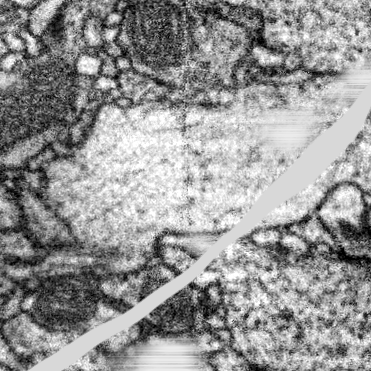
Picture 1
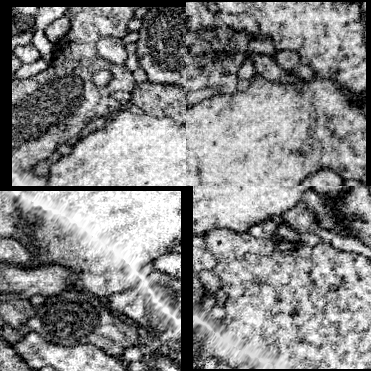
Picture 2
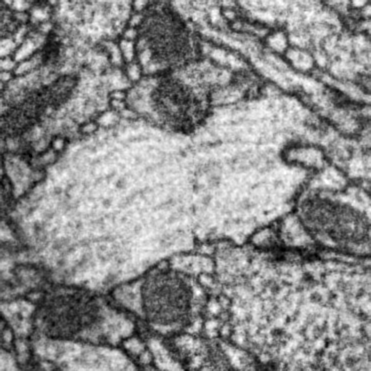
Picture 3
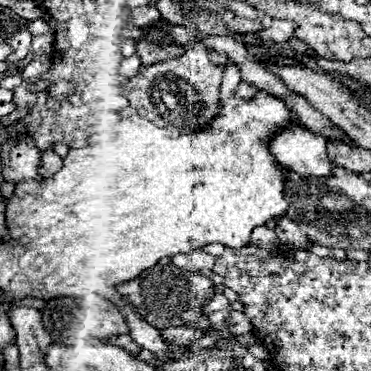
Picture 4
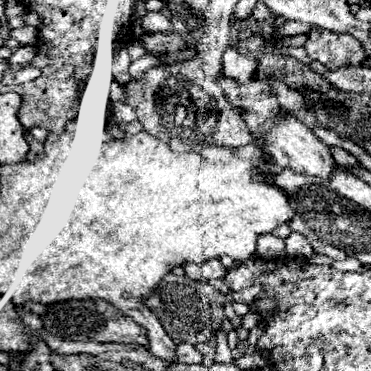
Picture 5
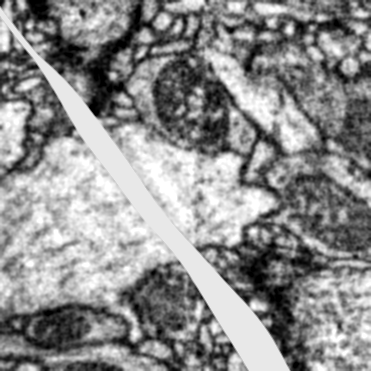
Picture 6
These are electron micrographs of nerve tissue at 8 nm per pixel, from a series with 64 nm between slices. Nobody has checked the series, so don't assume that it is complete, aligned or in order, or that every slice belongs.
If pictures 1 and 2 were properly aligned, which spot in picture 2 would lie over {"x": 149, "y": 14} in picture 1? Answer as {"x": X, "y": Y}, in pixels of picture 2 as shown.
{"x": 162, "y": 24}

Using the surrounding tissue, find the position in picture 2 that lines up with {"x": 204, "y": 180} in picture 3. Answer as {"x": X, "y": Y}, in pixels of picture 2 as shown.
{"x": 193, "y": 177}

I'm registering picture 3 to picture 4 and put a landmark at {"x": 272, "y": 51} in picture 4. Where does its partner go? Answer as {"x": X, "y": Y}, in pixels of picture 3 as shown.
{"x": 274, "y": 59}

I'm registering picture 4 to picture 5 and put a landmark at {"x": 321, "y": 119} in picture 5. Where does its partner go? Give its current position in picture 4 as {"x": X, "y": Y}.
{"x": 315, "y": 108}

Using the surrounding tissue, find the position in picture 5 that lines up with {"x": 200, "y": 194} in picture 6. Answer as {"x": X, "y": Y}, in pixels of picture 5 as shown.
{"x": 202, "y": 203}

